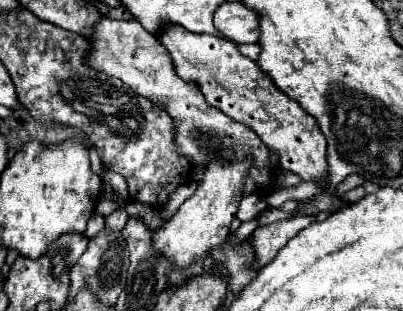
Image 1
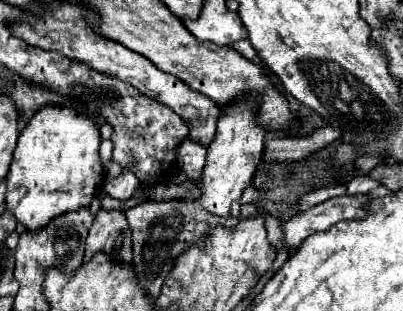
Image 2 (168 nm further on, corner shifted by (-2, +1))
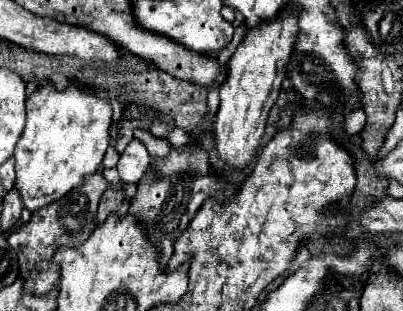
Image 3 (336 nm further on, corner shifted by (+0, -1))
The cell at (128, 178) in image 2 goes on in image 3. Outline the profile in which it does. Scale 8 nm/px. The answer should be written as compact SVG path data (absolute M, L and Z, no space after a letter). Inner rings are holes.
M134 138L126 150L120 154L120 162L118 162L118 172L120 172L120 178L124 184L128 182L138 182L142 178L142 174L146 172L146 168L150 166L150 154L146 150L146 146Z

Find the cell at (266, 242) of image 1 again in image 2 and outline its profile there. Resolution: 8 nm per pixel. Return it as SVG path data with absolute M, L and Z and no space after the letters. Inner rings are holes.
M366 194L356 196L338 196L330 198L318 206L312 206L306 212L300 212L280 224L282 228L282 240L288 250L294 250L300 246L304 238L318 230L328 230L332 224L340 220L352 220L352 218L364 218L366 212L362 210L364 204L368 204L370 198Z

